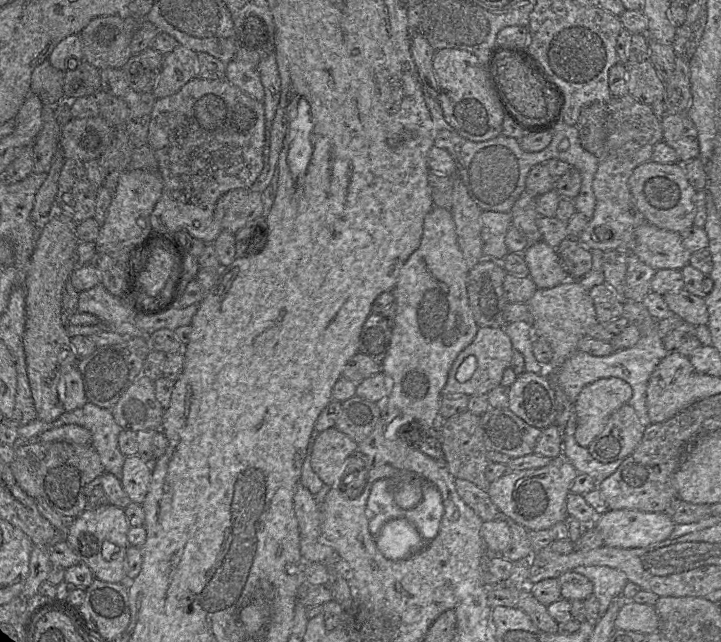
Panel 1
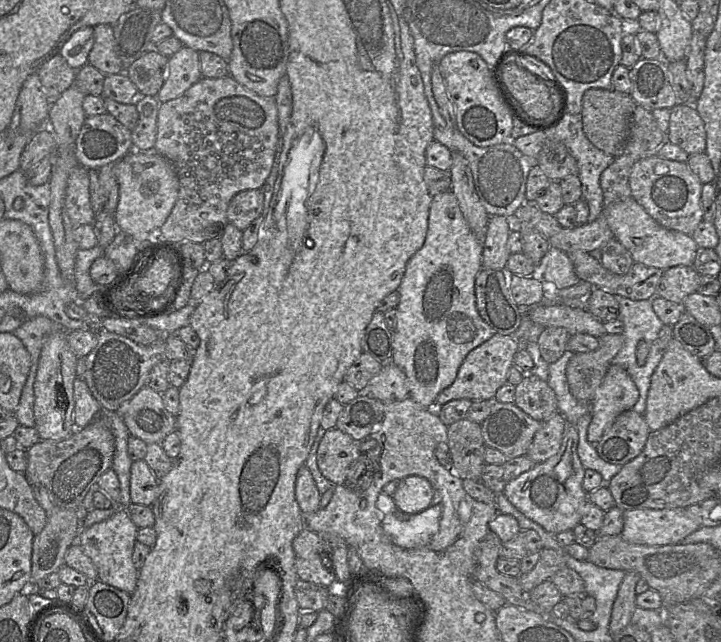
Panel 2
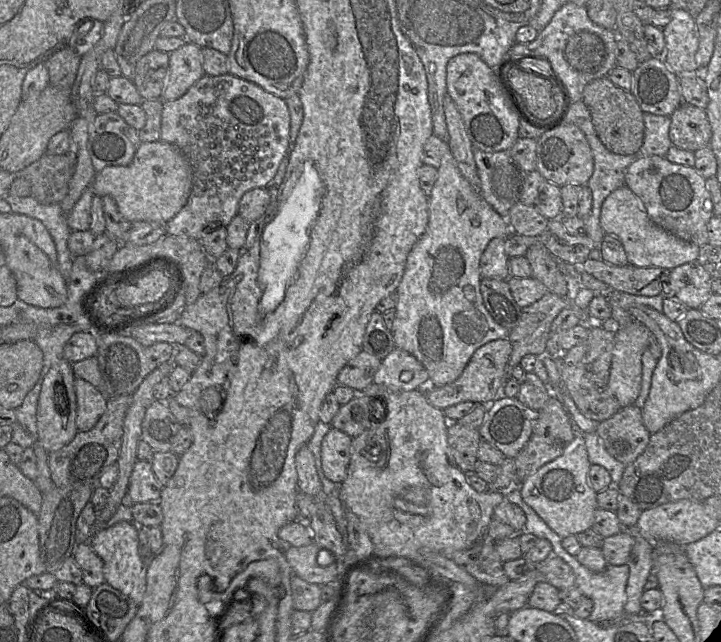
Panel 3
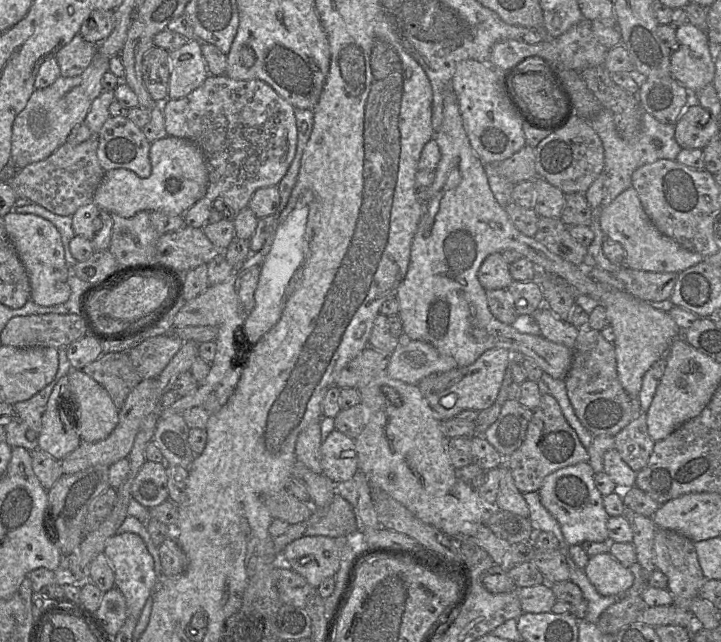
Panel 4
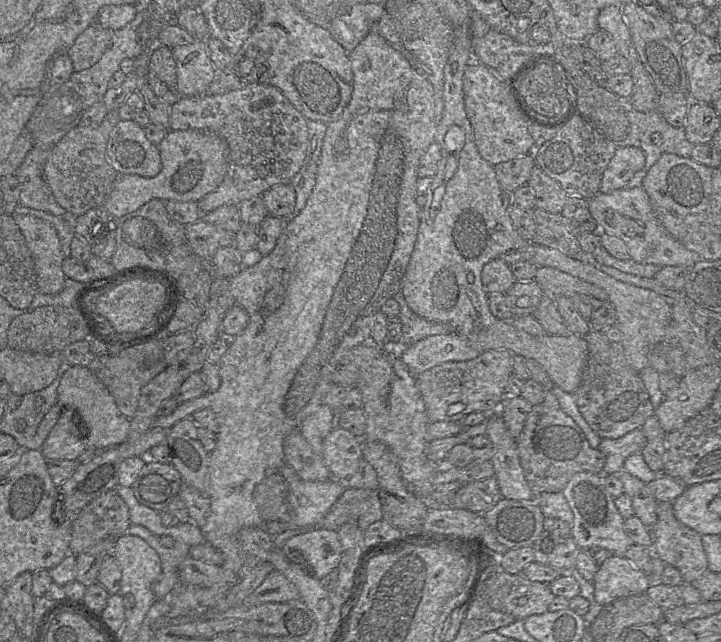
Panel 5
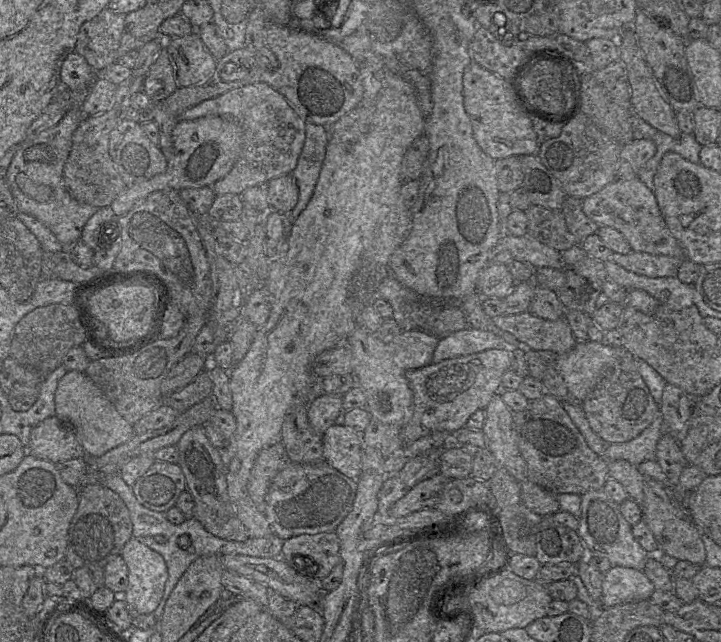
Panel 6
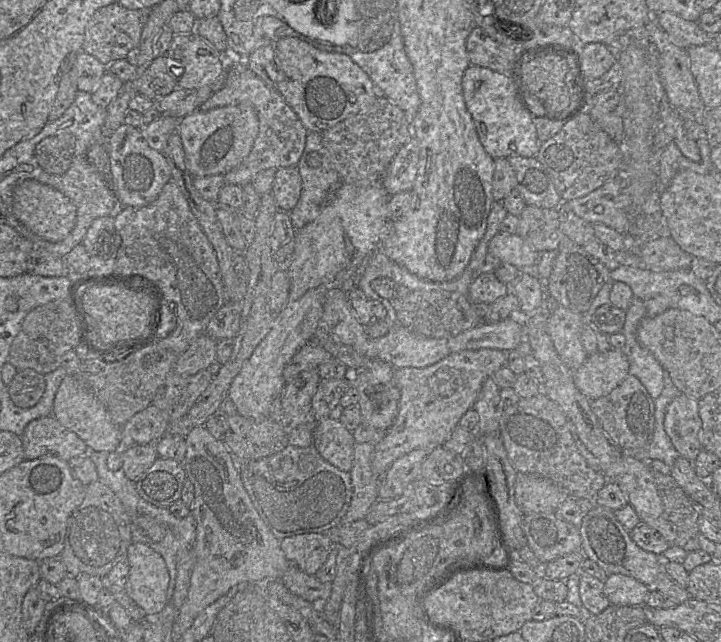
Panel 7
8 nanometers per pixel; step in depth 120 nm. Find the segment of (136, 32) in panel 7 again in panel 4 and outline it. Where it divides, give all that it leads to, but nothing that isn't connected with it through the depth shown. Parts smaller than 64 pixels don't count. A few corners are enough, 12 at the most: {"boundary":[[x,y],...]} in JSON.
{"boundary":[[78,33],[55,56],[60,76],[82,74],[97,45]]}

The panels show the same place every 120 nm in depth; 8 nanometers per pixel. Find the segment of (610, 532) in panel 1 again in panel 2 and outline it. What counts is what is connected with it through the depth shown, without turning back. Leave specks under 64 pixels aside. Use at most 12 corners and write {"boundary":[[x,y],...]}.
{"boundary":[[686,507],[623,512],[632,544],[681,543],[700,528]]}

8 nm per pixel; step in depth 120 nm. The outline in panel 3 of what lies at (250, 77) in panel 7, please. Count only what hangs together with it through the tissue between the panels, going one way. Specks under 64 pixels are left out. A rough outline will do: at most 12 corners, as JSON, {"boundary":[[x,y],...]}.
{"boundary":[[230,73],[164,101],[192,167],[164,225],[199,241],[289,155],[285,100]]}

